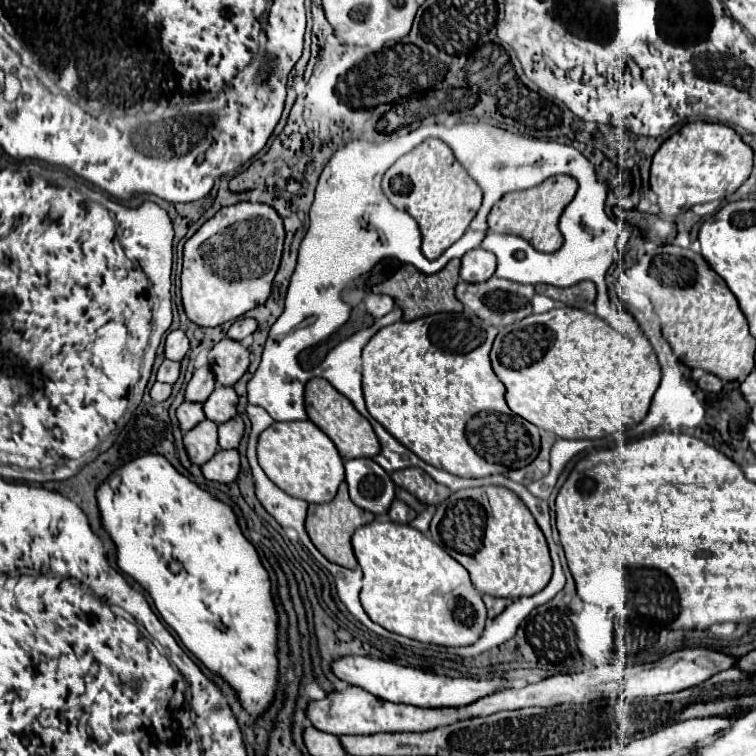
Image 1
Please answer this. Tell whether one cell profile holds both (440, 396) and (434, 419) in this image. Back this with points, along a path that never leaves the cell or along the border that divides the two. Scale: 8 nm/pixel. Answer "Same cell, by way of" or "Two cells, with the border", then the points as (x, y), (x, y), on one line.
Same cell, by way of (433, 407)

